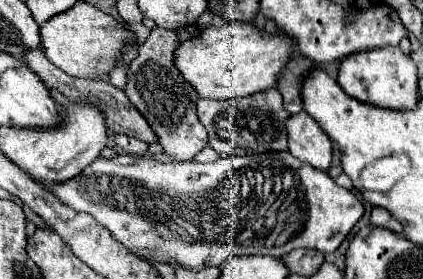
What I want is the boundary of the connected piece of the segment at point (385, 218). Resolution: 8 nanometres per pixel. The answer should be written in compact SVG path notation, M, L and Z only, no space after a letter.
M373 207L373 211L371 211L371 225L387 227L387 229L393 229L397 233L403 231L403 225L397 219L393 219L393 215L387 209L383 209L383 207Z

